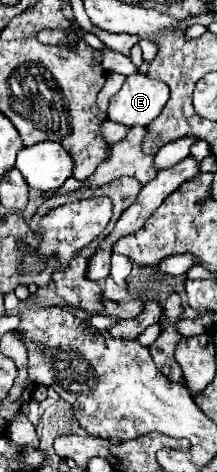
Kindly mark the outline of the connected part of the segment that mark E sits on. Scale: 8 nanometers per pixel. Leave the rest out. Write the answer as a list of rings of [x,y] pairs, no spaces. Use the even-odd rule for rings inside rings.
[[[137,72],[127,76],[121,90],[109,100],[107,118],[129,128],[135,124],[147,126],[161,114],[167,98],[167,84]]]

